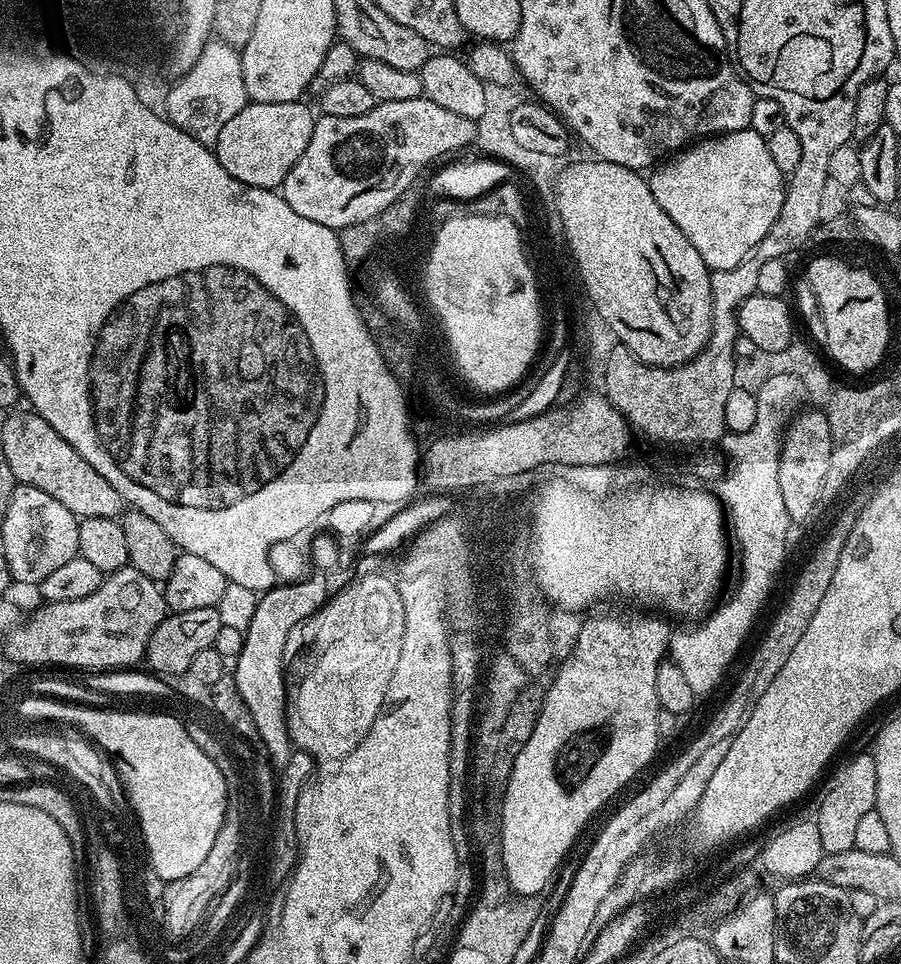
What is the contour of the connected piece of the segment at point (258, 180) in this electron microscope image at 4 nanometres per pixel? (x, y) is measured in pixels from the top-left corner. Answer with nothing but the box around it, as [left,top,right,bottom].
[214,102,316,189]

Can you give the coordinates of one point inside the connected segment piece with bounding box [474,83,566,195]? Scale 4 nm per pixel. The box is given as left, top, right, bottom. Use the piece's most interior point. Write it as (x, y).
(493, 135)

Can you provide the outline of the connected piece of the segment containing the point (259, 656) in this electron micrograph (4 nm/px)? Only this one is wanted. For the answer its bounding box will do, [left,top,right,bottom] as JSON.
[234,574,330,769]

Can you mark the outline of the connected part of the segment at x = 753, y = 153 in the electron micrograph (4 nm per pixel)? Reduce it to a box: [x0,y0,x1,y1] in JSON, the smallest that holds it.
[648,127,786,272]

